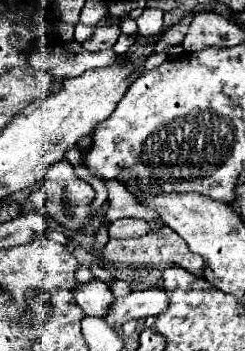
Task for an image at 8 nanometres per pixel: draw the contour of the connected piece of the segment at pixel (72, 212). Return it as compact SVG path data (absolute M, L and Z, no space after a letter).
M63 159L53 163L43 177L43 189L47 193L47 213L61 225L69 229L81 229L91 217L91 209L87 207L95 191L93 187L75 175L75 167Z

